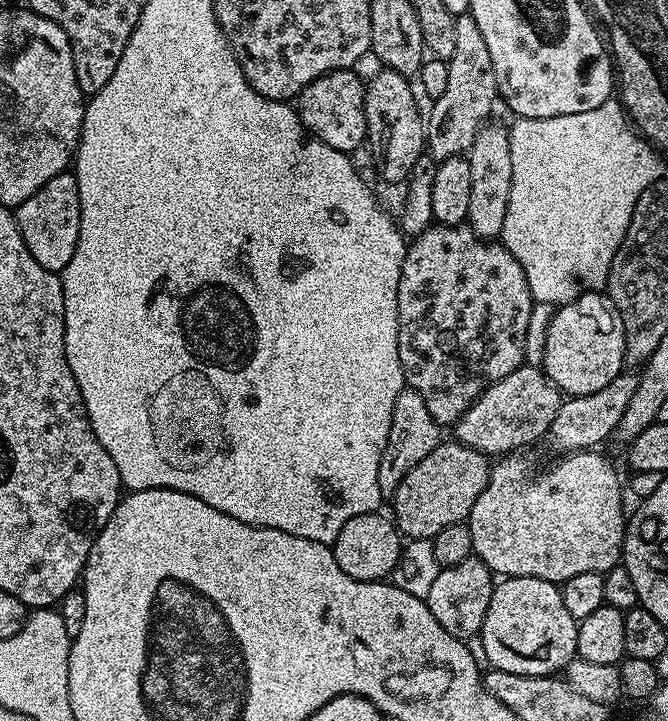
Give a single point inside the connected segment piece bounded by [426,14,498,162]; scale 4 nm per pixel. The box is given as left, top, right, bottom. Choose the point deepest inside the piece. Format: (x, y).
(457, 116)

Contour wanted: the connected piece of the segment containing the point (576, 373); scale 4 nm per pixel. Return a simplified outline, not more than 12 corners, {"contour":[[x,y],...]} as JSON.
{"contour":[[603,291],[555,309],[542,367],[565,397],[625,371],[622,314]]}

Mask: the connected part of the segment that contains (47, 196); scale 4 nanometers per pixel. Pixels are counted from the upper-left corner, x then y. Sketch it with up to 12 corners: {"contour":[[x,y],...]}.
{"contour":[[59,172],[14,215],[34,262],[63,273],[78,246],[75,175]]}

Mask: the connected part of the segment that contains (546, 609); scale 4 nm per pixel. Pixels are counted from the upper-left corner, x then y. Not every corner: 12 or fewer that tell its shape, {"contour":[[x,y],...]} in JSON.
{"contour":[[509,576],[478,643],[492,668],[556,676],[577,659],[557,585]]}

